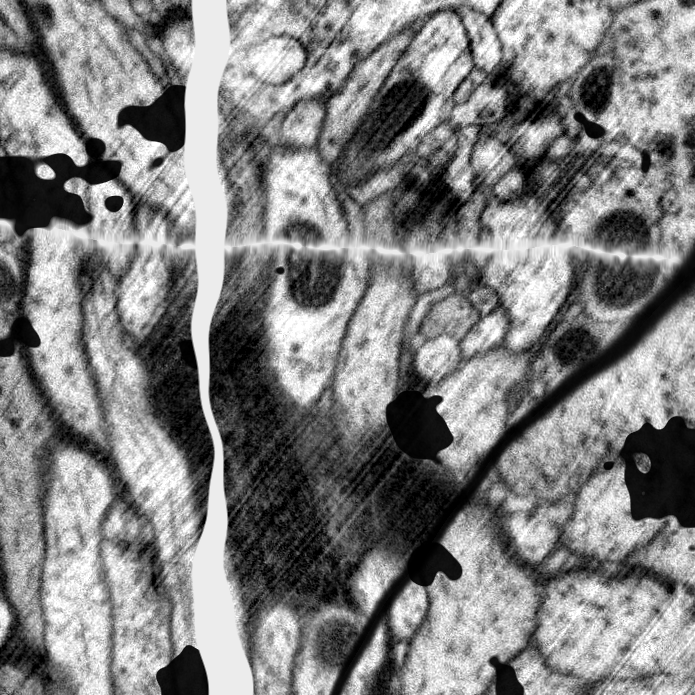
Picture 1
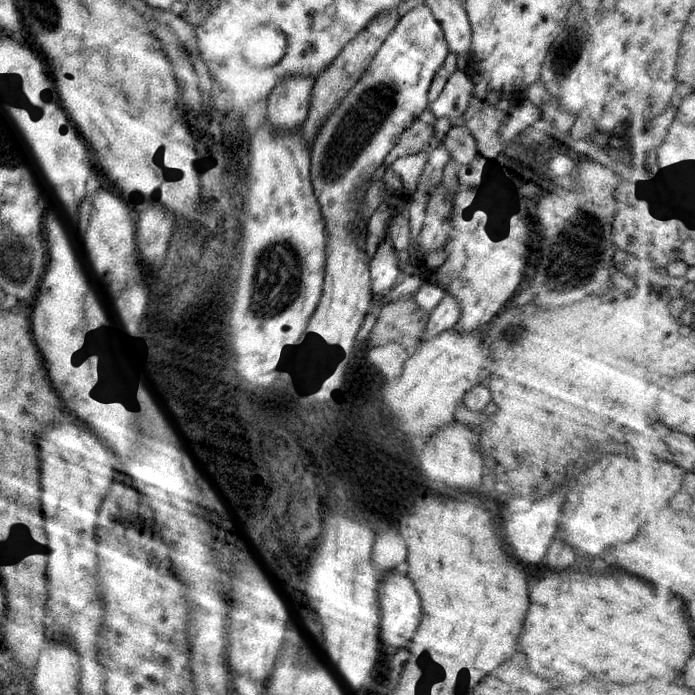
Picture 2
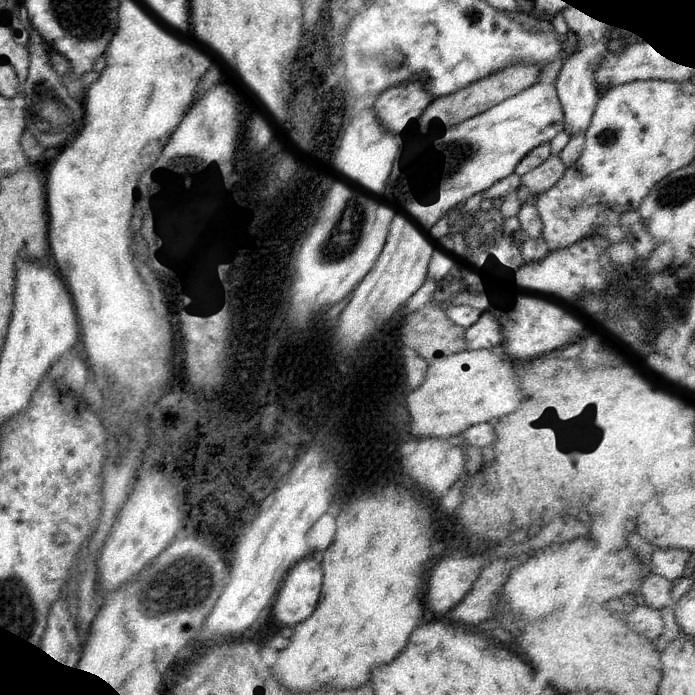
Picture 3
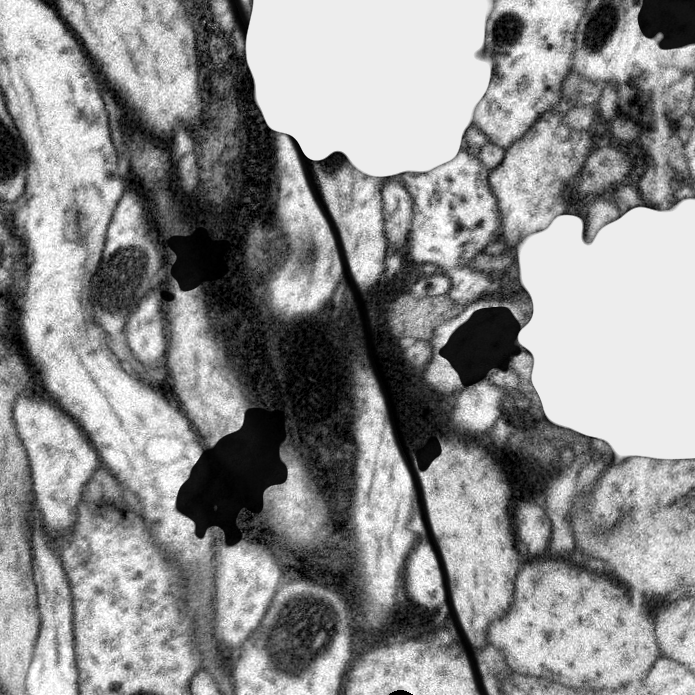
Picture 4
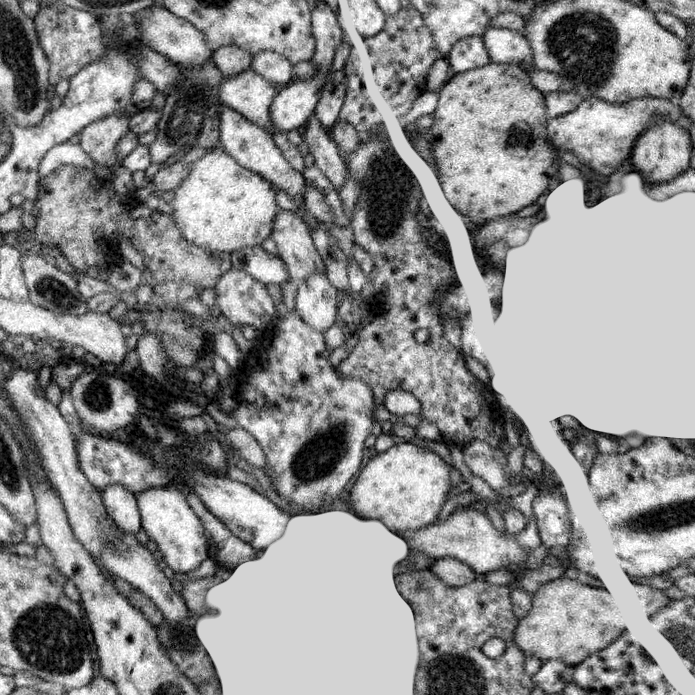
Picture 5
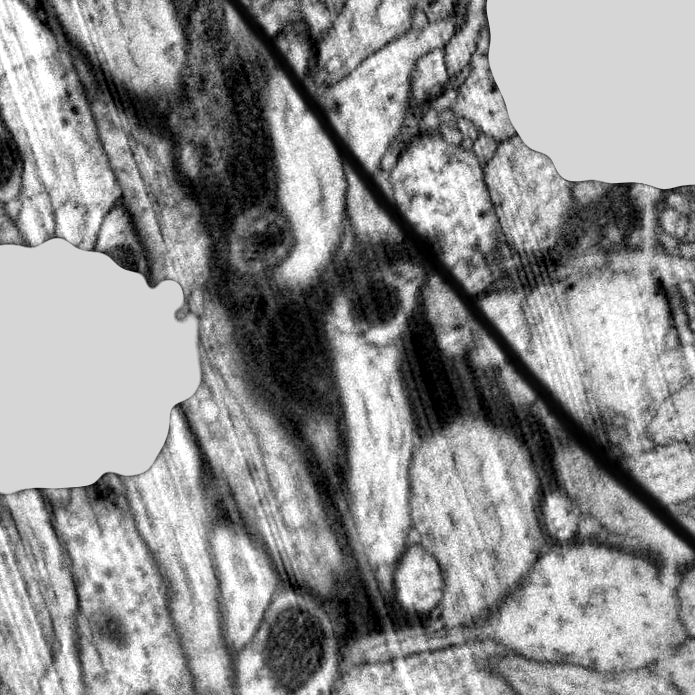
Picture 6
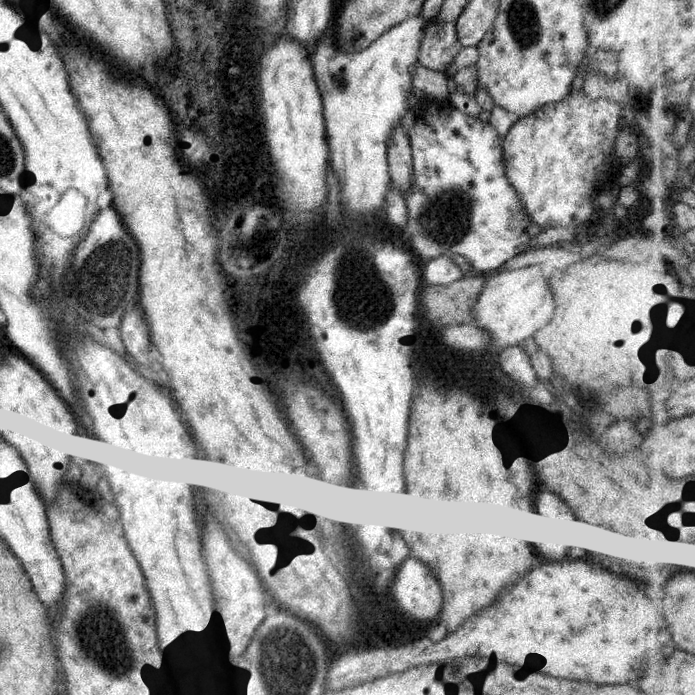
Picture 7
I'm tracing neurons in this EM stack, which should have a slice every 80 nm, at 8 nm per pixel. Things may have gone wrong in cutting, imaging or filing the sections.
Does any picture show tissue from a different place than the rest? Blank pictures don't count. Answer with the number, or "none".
5

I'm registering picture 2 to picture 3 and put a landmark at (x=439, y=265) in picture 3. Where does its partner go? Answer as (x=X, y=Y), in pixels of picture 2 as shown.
(x=385, y=261)

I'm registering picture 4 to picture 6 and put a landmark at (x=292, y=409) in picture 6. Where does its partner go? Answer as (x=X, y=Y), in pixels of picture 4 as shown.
(x=305, y=418)

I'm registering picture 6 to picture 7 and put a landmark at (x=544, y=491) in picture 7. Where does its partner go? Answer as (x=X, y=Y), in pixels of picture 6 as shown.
(x=555, y=492)

